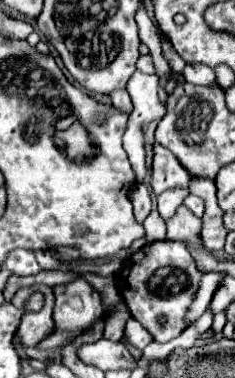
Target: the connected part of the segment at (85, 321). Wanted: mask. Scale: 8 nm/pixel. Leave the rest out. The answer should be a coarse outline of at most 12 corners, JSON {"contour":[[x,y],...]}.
{"contour":[[84,278],[56,286],[56,332],[66,344],[104,318],[102,296]]}

